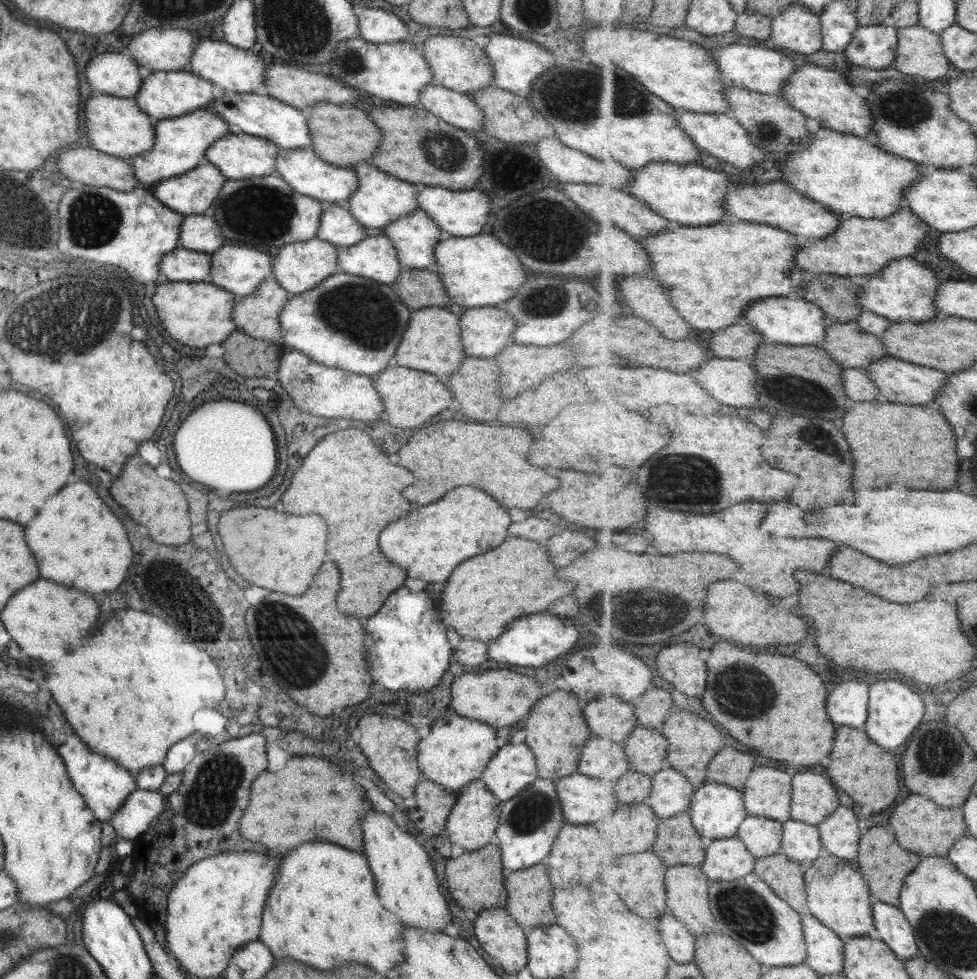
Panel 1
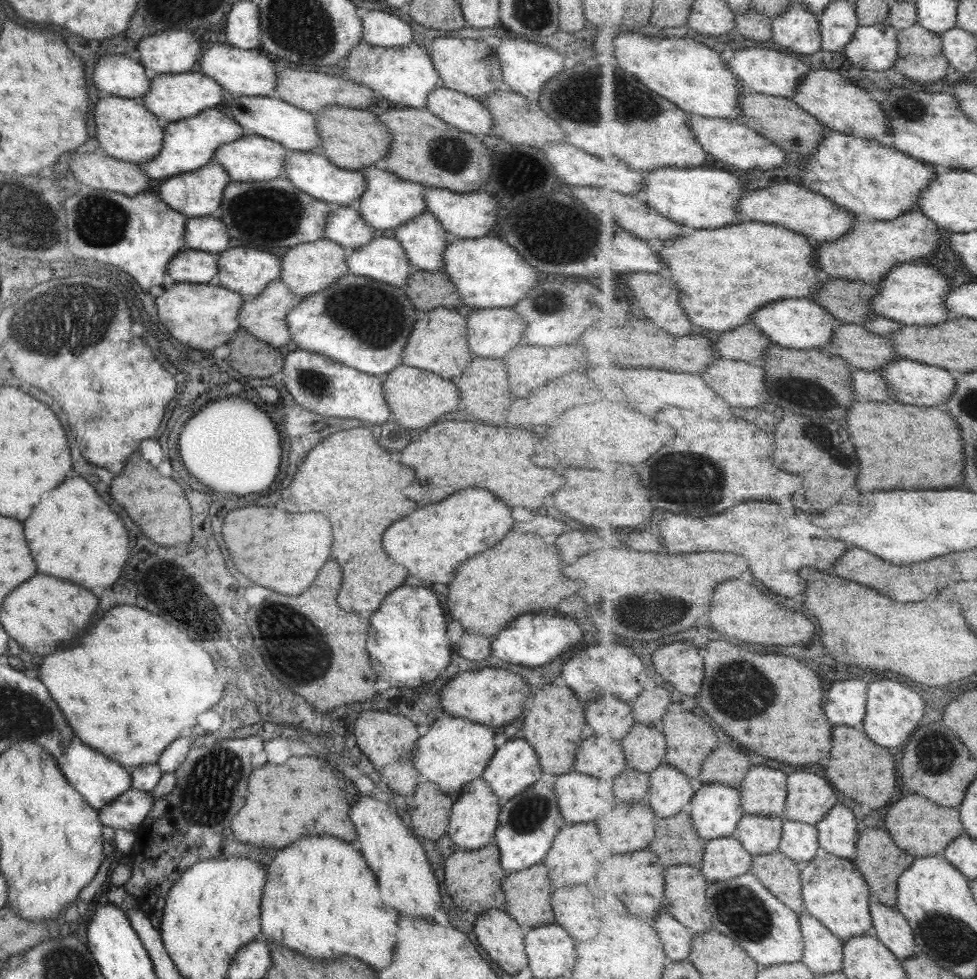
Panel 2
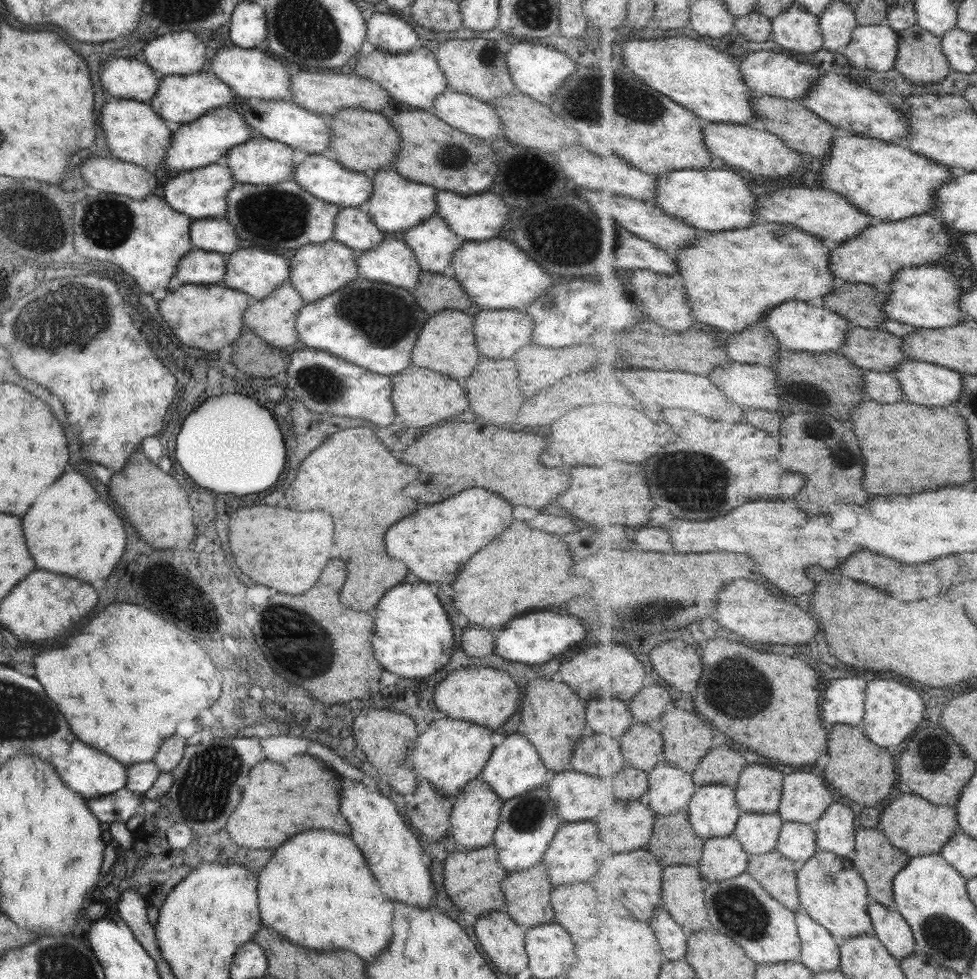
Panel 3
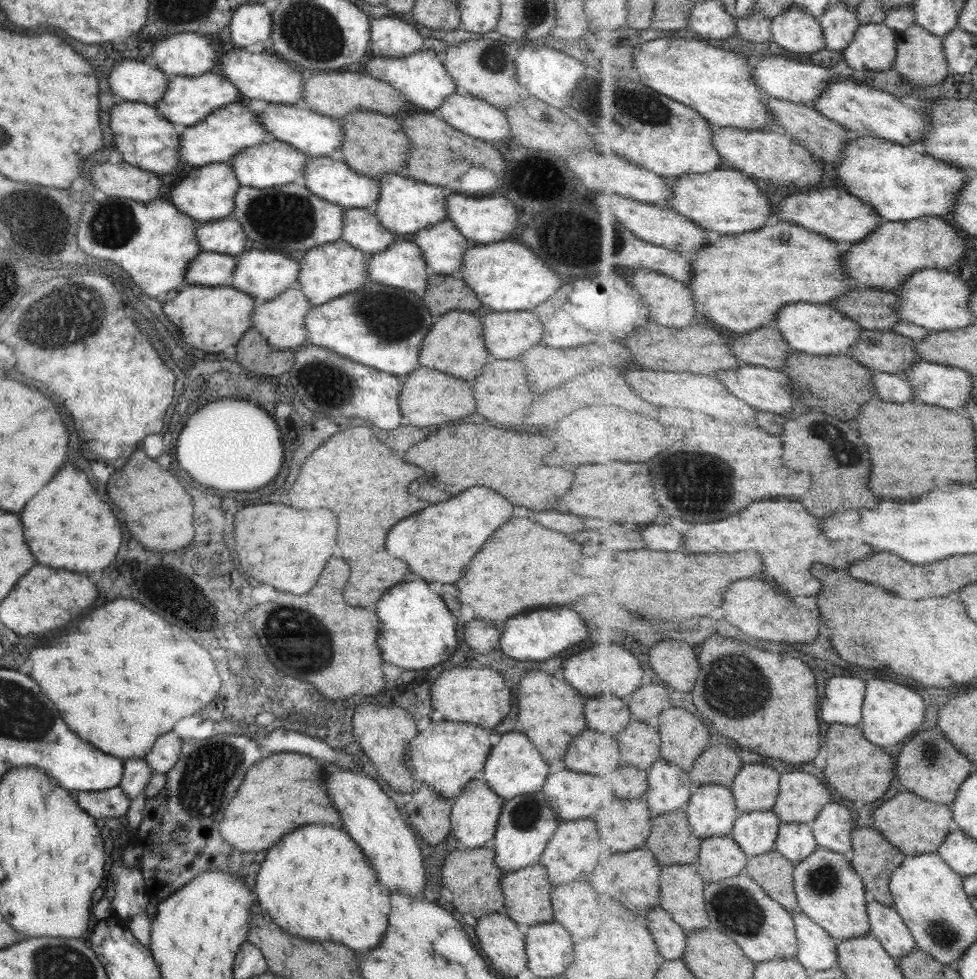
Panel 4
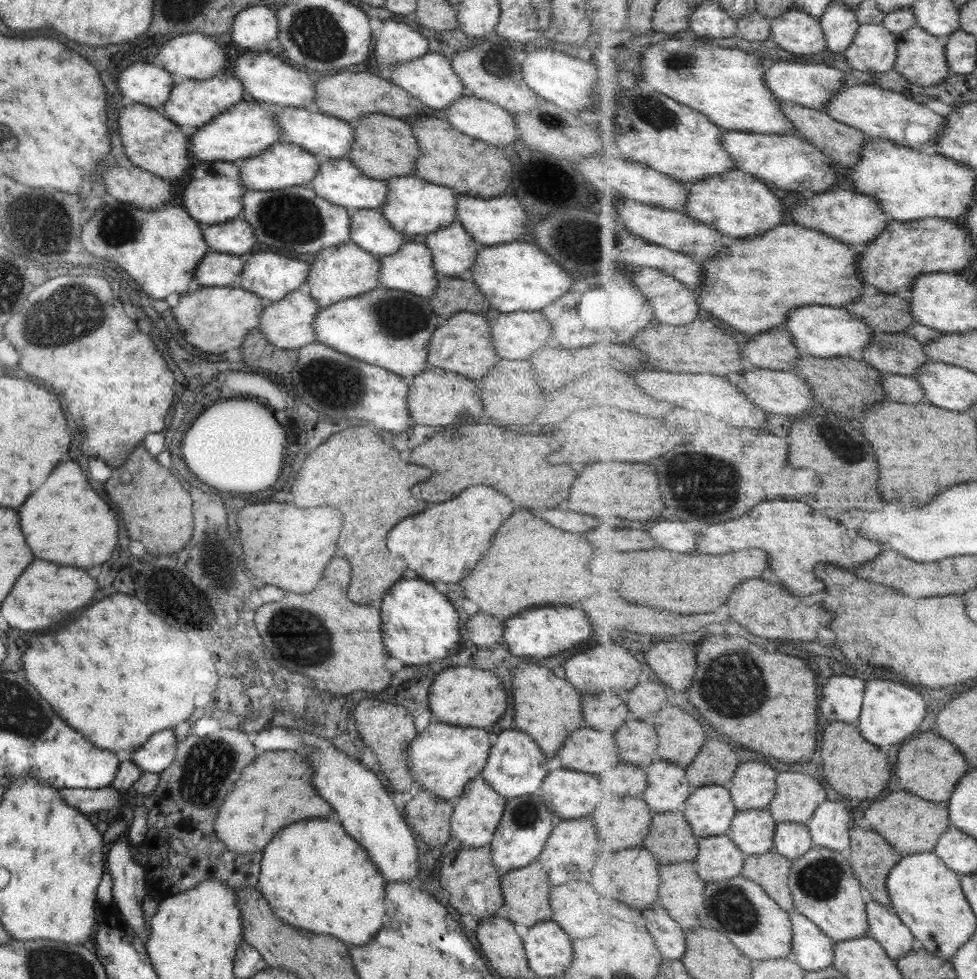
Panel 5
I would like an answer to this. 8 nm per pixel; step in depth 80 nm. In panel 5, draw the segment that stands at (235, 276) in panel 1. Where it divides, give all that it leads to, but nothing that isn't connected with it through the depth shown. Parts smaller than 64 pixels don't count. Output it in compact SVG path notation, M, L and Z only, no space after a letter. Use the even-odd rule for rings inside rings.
M247 254L236 285L262 298L262 305L279 302L292 290L304 288L310 266L291 255Z

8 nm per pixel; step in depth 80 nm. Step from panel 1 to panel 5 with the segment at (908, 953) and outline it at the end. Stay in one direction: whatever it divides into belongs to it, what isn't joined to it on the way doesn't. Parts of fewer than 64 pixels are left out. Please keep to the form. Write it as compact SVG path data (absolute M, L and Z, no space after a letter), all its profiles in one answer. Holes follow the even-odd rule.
M875 900L867 903L870 924L869 935L885 947L888 955L894 960L907 956L915 950L915 935L901 922L901 917Z

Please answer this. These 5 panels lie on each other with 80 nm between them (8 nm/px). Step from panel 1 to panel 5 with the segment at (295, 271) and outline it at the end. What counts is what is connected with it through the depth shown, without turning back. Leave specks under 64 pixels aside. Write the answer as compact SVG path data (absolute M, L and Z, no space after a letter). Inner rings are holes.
M350 240L331 248L324 248L313 255L315 255L314 261L309 265L304 289L313 297L313 300L318 302L320 308L327 308L340 300L353 298L380 286L378 284L378 257L359 248Z

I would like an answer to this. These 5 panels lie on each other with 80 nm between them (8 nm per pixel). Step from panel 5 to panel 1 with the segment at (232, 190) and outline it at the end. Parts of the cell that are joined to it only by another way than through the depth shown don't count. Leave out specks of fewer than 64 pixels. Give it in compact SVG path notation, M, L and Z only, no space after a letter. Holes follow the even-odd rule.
M209 162L167 180L160 180L152 195L169 210L182 216L209 212L226 178Z

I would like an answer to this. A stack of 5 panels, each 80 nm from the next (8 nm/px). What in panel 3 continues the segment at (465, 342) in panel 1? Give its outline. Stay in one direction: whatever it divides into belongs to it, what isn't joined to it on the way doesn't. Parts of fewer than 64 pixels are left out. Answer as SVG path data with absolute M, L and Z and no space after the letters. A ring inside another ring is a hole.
M481 310L472 316L475 344L481 358L510 360L512 355L529 344L534 324L519 310Z

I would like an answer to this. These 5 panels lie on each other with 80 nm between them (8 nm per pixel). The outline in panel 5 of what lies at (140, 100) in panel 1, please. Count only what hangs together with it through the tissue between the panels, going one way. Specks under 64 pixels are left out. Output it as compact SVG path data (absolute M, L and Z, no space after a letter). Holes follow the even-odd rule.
M223 73L207 80L183 80L174 84L169 98L162 104L169 120L177 127L201 128L229 106L243 101L243 85L233 76Z

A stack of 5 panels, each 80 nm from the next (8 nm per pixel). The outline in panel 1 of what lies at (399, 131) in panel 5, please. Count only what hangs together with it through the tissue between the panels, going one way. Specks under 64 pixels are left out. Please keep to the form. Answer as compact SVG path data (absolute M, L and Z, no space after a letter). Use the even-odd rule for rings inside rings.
M316 102L303 111L312 140L310 148L327 164L351 169L358 162L370 162L381 145L382 134L373 121L367 118L365 108L357 109L351 104Z

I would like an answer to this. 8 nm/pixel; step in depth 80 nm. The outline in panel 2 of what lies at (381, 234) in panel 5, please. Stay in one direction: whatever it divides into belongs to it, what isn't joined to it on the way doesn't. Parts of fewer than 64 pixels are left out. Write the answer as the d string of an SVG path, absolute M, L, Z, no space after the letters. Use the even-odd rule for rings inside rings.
M336 206L329 213L324 238L350 251L373 240L376 232L359 216L354 206Z

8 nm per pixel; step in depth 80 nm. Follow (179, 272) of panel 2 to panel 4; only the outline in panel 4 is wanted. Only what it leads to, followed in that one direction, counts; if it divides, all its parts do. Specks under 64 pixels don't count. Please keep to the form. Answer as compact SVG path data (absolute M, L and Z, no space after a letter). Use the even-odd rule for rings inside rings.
M200 251L190 260L184 280L189 285L229 286L235 265L235 257Z

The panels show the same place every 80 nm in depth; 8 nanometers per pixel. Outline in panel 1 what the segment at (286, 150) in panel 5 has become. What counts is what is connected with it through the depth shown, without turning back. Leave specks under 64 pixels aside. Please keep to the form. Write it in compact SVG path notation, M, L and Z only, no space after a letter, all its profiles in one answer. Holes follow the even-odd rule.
M234 130L207 149L205 161L213 164L226 180L269 176L275 173L278 153L278 147L271 143Z

